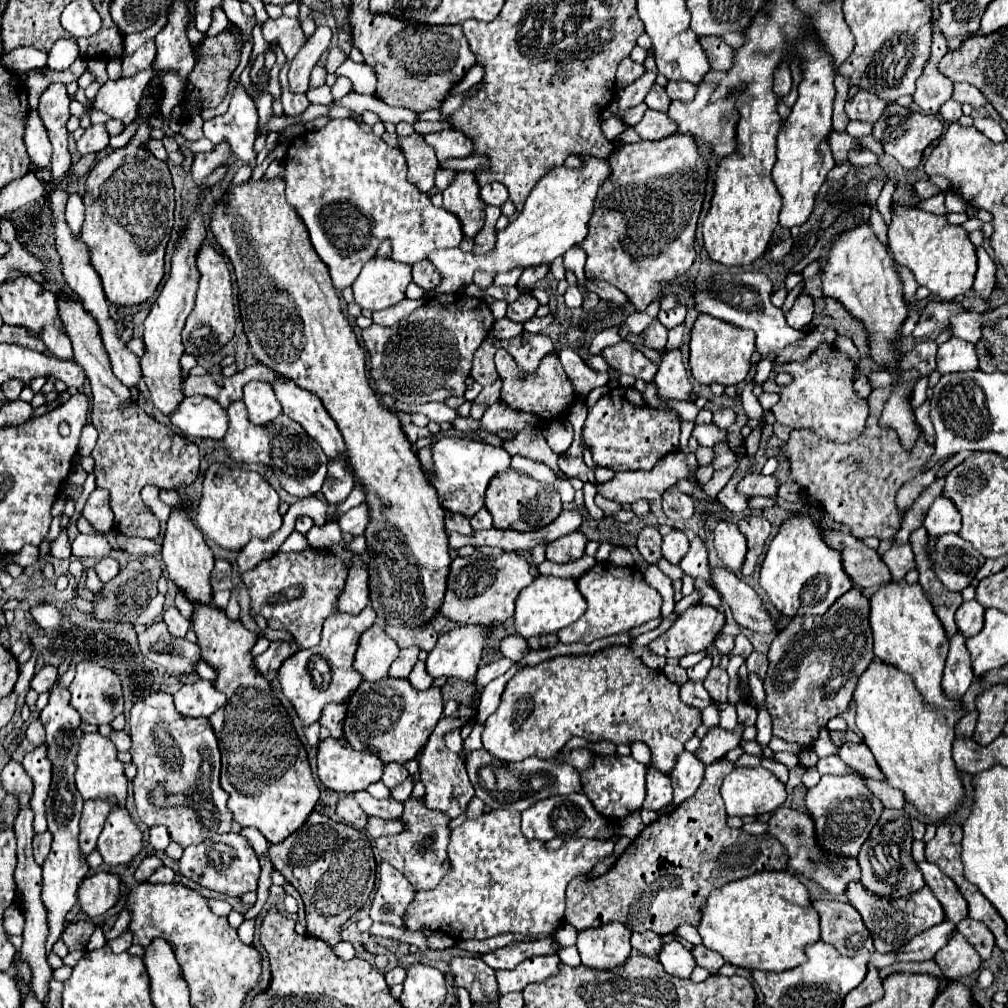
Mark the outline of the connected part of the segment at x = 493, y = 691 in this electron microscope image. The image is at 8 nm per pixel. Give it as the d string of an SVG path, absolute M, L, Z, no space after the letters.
M512 666L504 676L498 676L494 682L490 682L482 694L480 694L480 708L478 708L478 714L476 714L476 722L486 722L486 718L498 708L500 704L500 694L504 692L504 686L506 682L518 672L520 668L518 666Z

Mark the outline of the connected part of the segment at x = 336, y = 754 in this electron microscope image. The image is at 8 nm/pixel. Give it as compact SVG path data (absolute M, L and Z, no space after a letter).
M326 738L318 744L318 778L320 782L338 794L354 794L360 790L366 790L370 784L378 782L382 778L384 764L374 756L372 752L354 752L346 740Z

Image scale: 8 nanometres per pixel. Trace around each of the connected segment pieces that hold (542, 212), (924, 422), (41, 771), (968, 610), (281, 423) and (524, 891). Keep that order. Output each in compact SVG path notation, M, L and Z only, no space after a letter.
M582 156L582 164L578 168L570 168L564 164L554 166L546 176L536 182L536 186L526 198L520 216L510 222L506 230L498 232L494 252L488 252L486 256L474 256L472 252L462 252L460 248L430 252L426 258L430 258L430 262L442 272L442 284L432 290L424 290L411 282L406 290L406 298L420 299L427 293L439 296L442 292L456 292L460 284L472 282L472 274L476 270L500 274L512 268L530 268L542 262L552 262L556 256L562 256L566 250L574 248L586 238L596 194L600 186L610 178L610 172L610 164L594 156Z
M927 399L920 407L914 410L916 421L922 427L929 444L936 440L933 424L930 420L930 400Z
M48 744L36 746L32 752L28 752L22 760L26 772L34 780L34 796L30 800L30 806L34 808L34 830L44 832L46 830L46 816L44 816L44 800L46 792L50 788L52 778L52 762L48 760Z
M978 600L964 602L962 608L958 608L956 626L958 632L964 634L964 638L976 636L982 630L982 624L984 624L984 608L982 604L978 604Z
M234 402L230 408L230 428L224 436L224 446L230 458L234 458L236 462L262 462L270 468L274 468L274 472L280 476L282 484L290 484L290 496L296 498L308 498L314 496L316 492L320 492L324 480L326 480L326 466L328 466L328 458L322 452L322 448L318 446L318 442L310 436L306 436L306 432L288 416L278 416L274 420L274 424L270 426L256 426L248 420L248 412L244 402Z
M490 810L486 812L482 818L474 818L474 820L466 820L462 826L458 826L456 830L450 832L450 844L448 844L448 860L450 860L450 870L448 874L442 878L442 882L432 888L432 890L426 890L426 892L416 892L414 900L410 902L410 906L406 908L406 914L404 914L404 926L406 930L412 930L412 932L420 932L424 928L430 928L430 930L438 930L438 932L444 932L448 936L452 936L454 940L470 940L470 938L476 938L476 940L482 940L482 938L492 938L492 936L498 936L498 934L506 934L506 932L520 932L520 934L554 934L560 924L564 922L564 892L566 892L566 884L578 876L578 874L586 874L594 868L594 864L606 856L612 854L614 850L614 838L608 838L608 840L590 840L590 838L578 838L578 840L570 840L566 842L560 850L548 850L544 846L542 840L528 840L526 836L522 836L520 832L520 812L518 810Z

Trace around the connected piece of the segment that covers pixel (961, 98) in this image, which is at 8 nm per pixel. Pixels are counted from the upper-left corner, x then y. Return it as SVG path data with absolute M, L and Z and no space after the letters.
M954 84L954 94L952 94L952 98L956 100L956 102L960 102L960 104L972 104L974 108L978 108L978 106L984 106L988 100L980 94L980 90L978 88L974 88L974 86L970 86L970 84Z

